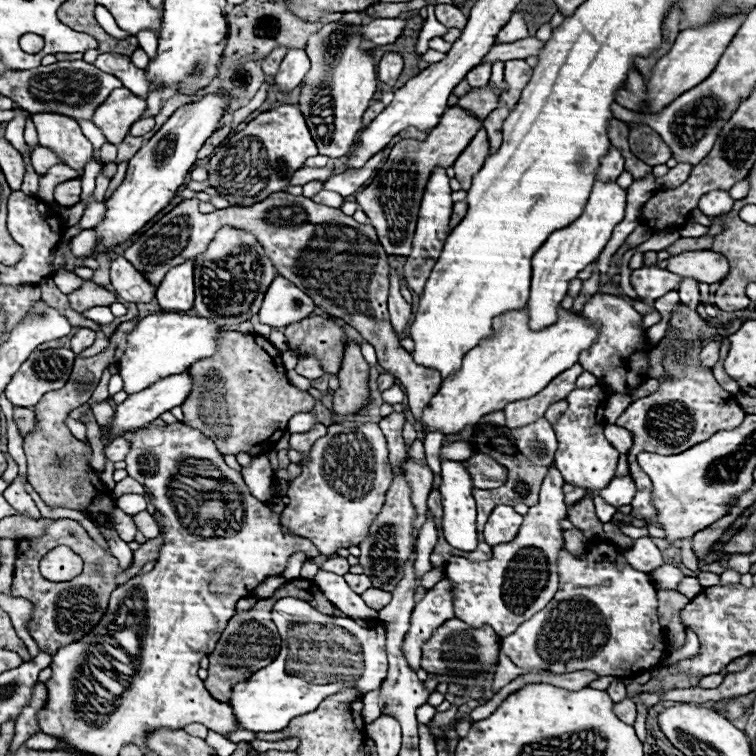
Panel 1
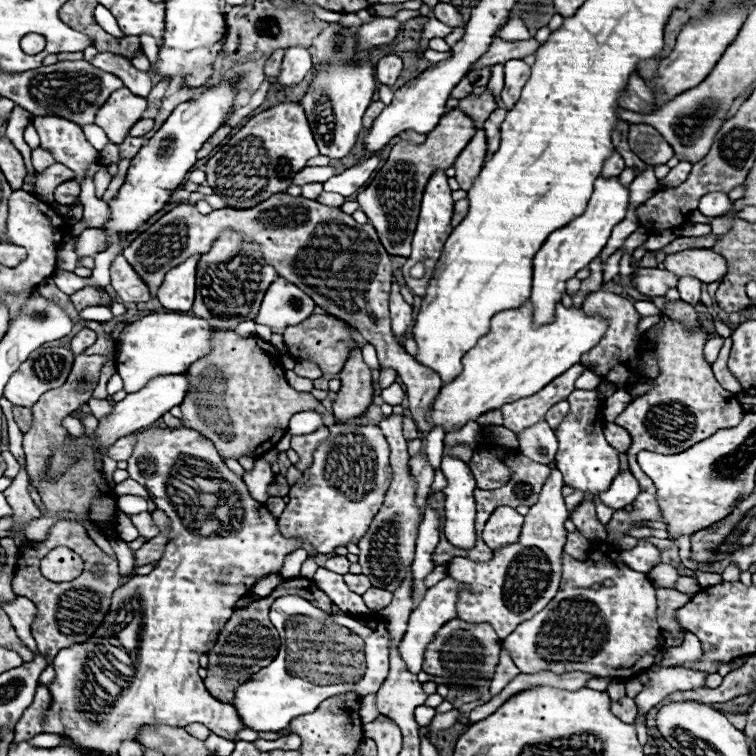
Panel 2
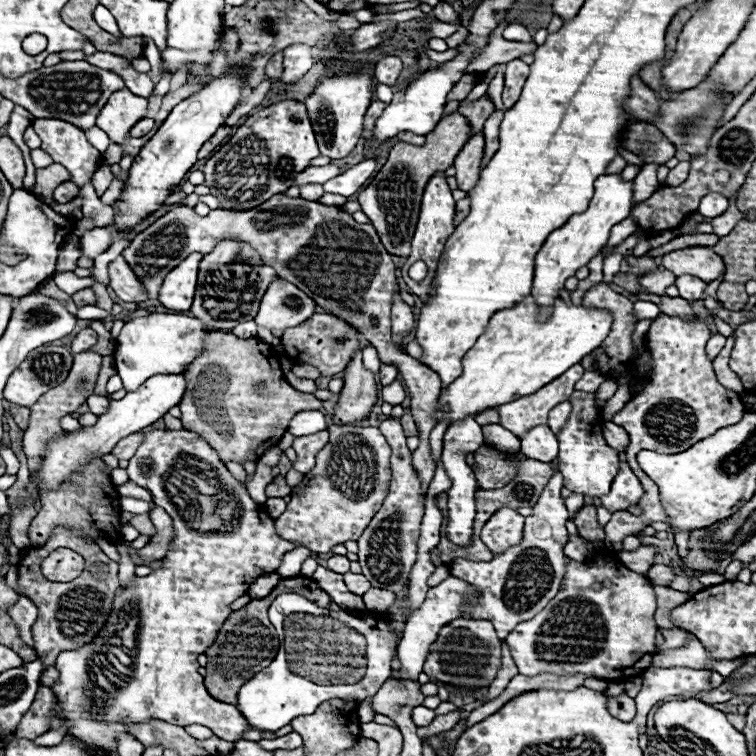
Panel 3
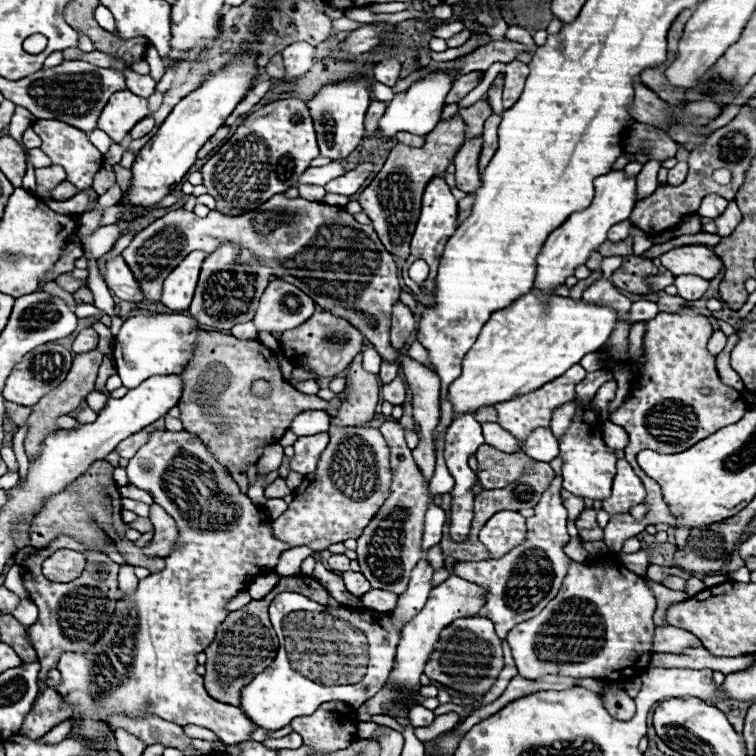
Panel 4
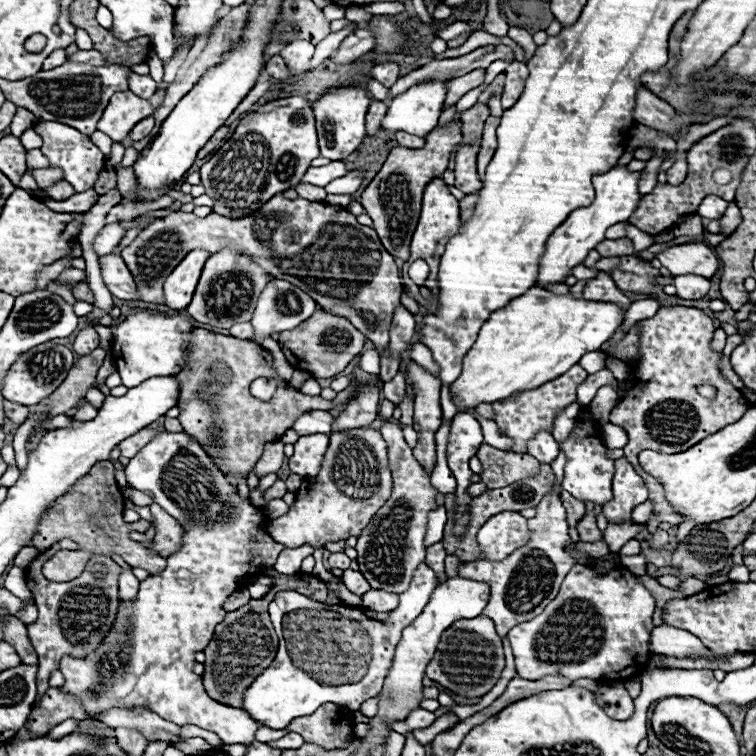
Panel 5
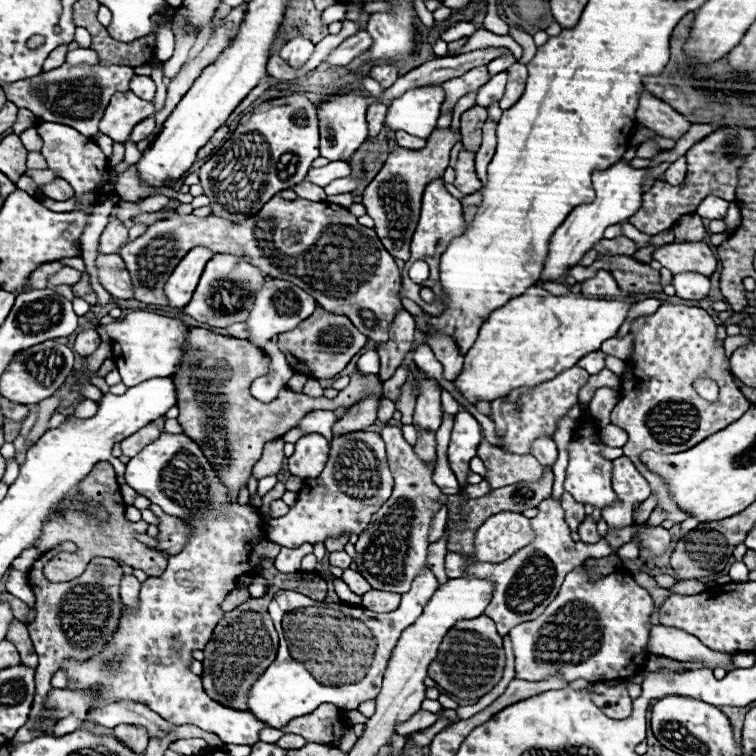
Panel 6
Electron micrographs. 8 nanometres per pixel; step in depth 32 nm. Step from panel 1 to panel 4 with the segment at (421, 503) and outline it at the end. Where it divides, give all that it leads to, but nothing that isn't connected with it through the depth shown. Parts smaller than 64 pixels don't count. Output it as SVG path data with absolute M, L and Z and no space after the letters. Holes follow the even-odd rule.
M276 194L256 212L248 212L244 216L228 216L212 210L206 218L198 218L194 212L182 208L172 210L138 232L132 244L122 252L122 258L130 266L144 300L160 302L164 278L172 272L172 268L176 268L176 264L180 264L180 260L184 260L184 256L188 256L188 252L214 252L226 242L256 254L258 262L272 268L276 278L296 284L302 292L308 292L322 310L346 318L374 344L382 358L396 360L400 364L404 380L414 396L414 422L420 438L412 454L422 474L430 480L436 464L432 432L440 424L440 378L436 372L424 368L412 358L396 354L390 346L390 314L402 290L394 258L386 252L374 228L358 224L354 216L340 206L328 206L304 198L290 200Z

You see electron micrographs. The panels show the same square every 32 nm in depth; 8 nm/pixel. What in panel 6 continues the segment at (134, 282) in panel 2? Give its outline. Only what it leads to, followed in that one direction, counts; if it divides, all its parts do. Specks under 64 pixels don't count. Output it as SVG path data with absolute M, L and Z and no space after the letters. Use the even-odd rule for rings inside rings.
M98 254L96 268L98 268L98 280L110 296L124 300L132 298L132 282L118 254Z

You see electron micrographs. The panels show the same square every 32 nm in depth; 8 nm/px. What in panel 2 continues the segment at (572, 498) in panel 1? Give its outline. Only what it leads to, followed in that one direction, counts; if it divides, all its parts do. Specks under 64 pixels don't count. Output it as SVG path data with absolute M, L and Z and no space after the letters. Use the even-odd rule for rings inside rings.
M568 486L562 488L562 494L564 494L564 500L566 500L566 508L570 512L584 502L584 492L572 492L572 488L568 488Z

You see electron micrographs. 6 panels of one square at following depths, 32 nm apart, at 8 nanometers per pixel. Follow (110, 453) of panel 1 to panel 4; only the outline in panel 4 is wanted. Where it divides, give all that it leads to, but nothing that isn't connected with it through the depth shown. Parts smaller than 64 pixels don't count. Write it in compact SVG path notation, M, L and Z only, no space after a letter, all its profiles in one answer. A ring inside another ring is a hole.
M140 430L140 432L128 436L126 440L122 440L122 442L116 446L120 458L128 458L128 460L130 460L130 458L138 452L138 448L140 448L144 442L148 442L150 434L152 434L152 432L148 432L148 430Z

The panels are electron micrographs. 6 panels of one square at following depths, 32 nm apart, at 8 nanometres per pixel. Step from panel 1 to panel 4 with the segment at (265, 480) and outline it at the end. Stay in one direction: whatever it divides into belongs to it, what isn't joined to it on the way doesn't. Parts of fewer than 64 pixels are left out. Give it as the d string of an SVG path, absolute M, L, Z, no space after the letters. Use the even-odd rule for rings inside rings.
M258 474L258 480L254 486L250 486L248 490L248 498L258 504L258 506L264 506L266 504L266 498L264 498L264 488L262 488L262 480L266 478L266 474Z

